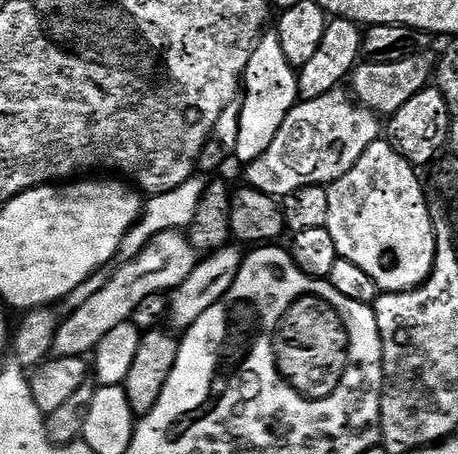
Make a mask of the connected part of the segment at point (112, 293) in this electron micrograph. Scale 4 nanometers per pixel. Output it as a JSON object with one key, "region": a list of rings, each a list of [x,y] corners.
{"region":[[[180,229],[163,231],[153,239],[134,259],[122,261],[112,271],[106,287],[95,292],[83,304],[72,307],[69,315],[60,319],[53,345],[53,354],[58,358],[79,358],[92,355],[99,340],[111,332],[111,328],[130,321],[135,308],[146,296],[165,294],[181,286],[197,266],[199,255],[188,237]]]}

